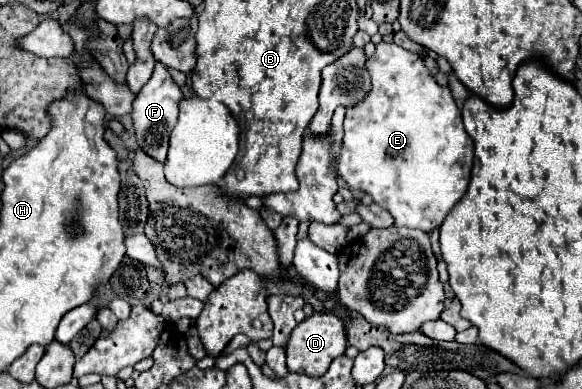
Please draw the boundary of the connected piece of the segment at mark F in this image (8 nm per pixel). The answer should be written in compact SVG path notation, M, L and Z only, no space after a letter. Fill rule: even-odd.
M156 63L152 79L148 81L148 85L142 87L142 91L138 93L138 97L132 105L130 115L132 115L132 123L134 123L136 141L138 141L140 149L156 161L164 161L164 157L168 153L168 137L170 137L172 125L176 125L176 105L178 105L180 97L184 97L182 89L172 81L166 67Z

